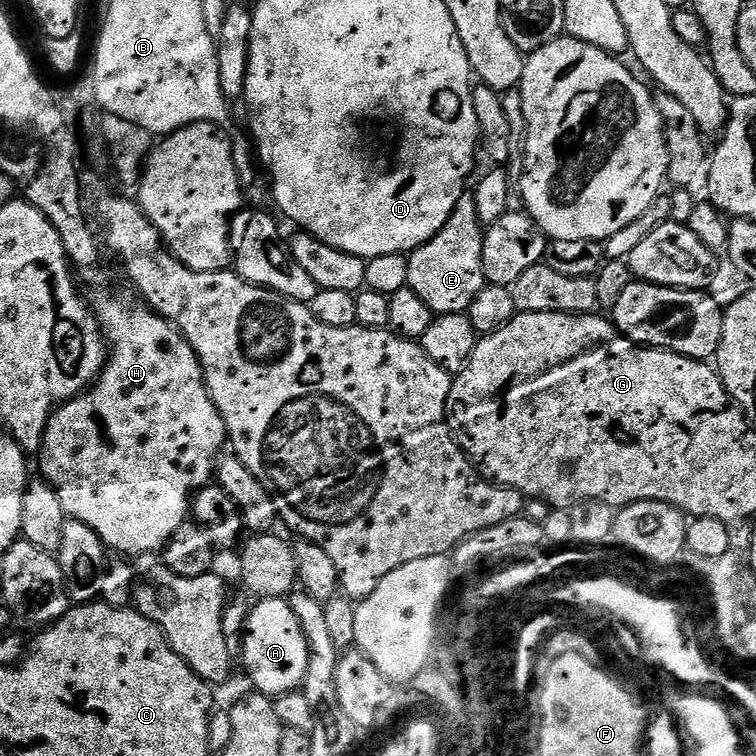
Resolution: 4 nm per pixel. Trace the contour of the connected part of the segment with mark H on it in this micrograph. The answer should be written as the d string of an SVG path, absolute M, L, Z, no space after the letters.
M135 295L132 296L104 296L97 304L94 304L96 321L100 323L100 334L108 347L104 367L100 369L100 375L96 377L91 387L75 396L73 400L67 400L48 417L44 441L41 442L38 453L41 472L39 475L44 483L51 486L58 494L58 502L62 502L65 517L78 522L86 522L86 526L90 526L90 530L94 530L98 538L102 538L104 545L113 553L123 554L128 558L148 556L151 552L163 553L174 530L178 530L189 519L190 505L196 493L213 483L218 457L225 451L223 448L226 448L222 414L210 398L204 381L204 371L195 350L188 345L188 340L176 329L172 321L163 320L147 304L141 302Z

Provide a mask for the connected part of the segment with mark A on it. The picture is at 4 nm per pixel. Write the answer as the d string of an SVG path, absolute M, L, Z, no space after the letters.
M257 599L251 605L248 623L244 626L242 662L256 687L253 689L269 698L284 696L303 685L308 665L308 643L287 599Z

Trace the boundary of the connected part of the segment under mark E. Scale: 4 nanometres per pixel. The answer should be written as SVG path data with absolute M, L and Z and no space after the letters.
M465 194L454 214L422 246L415 248L408 256L408 287L430 306L433 314L445 316L455 312L467 313L468 308L484 289L484 267L482 266L482 246L484 245L485 225L478 218L478 206L474 206L471 194Z

